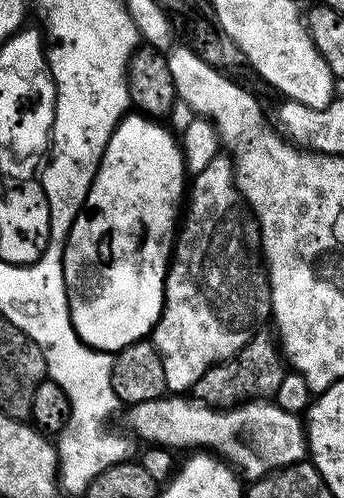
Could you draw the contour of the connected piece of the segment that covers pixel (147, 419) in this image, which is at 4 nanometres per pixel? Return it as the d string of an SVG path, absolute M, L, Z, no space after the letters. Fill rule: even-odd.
M179 394L130 405L127 424L143 440L163 448L210 450L224 459L247 482L298 464L308 455L307 430L298 415L266 400L249 400L233 408L211 408ZM187 399L187 400L183 400ZM247 479L247 480L246 480Z

